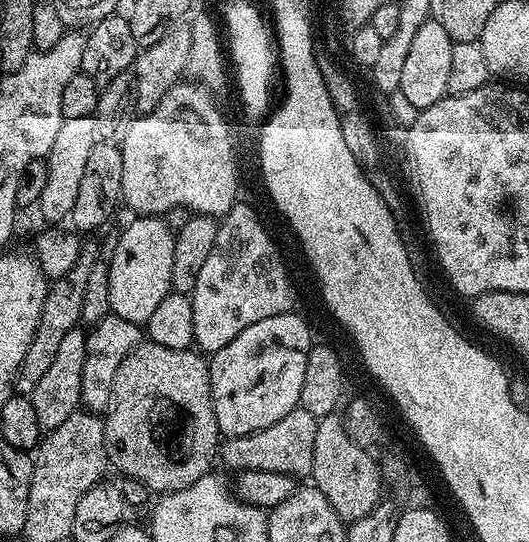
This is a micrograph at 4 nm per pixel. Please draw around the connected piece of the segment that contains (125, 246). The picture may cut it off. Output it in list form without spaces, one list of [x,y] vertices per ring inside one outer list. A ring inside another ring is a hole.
[[[138,216],[118,232],[119,241],[108,256],[110,312],[128,322],[145,326],[148,318],[171,292],[174,233],[157,216]]]

